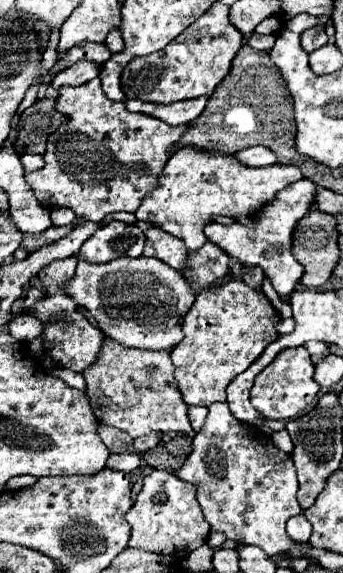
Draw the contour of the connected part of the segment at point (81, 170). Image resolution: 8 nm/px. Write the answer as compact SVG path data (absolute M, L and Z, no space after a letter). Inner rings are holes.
M99 77L80 87L64 87L58 95L56 111L66 115L68 121L48 137L44 169L26 173L26 181L30 183L36 199L40 199L40 203L44 203L46 207L70 207L76 211L78 217L96 223L100 223L108 213L114 211L134 213L140 207L144 195L156 187L158 175L168 161L170 147L188 129L186 125L172 127L148 115L130 113L122 101L110 101L104 95Z

